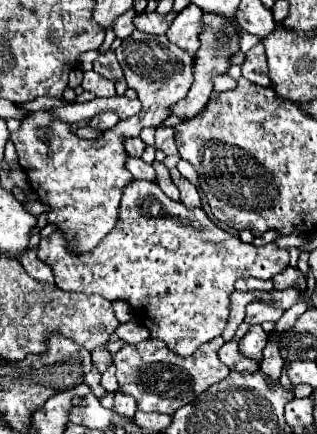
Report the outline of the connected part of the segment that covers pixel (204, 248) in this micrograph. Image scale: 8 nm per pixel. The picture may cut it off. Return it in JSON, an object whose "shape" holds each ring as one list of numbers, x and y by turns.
{"shape":[[132,181,124,187,116,227,92,251,68,251,64,233,54,231,40,241,38,257,50,265,54,283,64,291,100,295,104,299,126,299,134,309,134,317,150,331,150,337,166,341,174,353,184,357,194,353,202,343,222,335,236,279,272,279,288,267,288,249,278,249,274,243,264,247,242,243,238,237,216,227,202,209,186,209,180,201,166,197,152,181]]}

